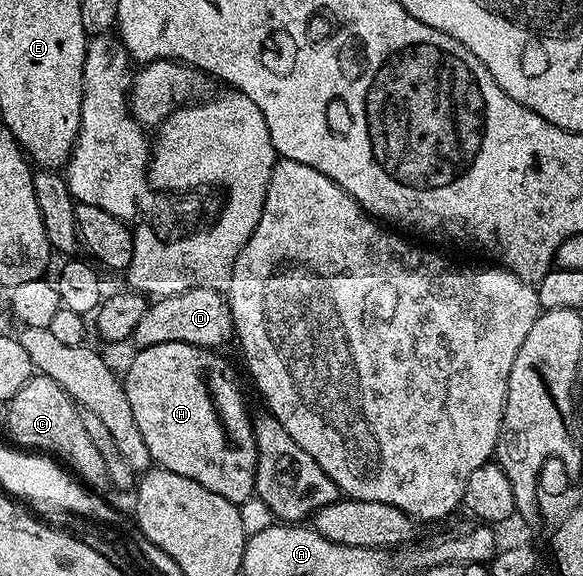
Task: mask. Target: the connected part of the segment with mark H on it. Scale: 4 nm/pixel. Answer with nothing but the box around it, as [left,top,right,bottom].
[122,342,256,504]

